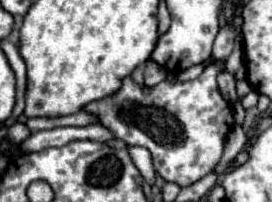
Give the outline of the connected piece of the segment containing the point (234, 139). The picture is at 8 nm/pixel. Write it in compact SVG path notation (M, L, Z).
M234 125L228 135L222 158L213 172L218 176L223 174L229 162L233 161L236 154L242 150L242 146L244 146L244 136L238 134L238 125Z

